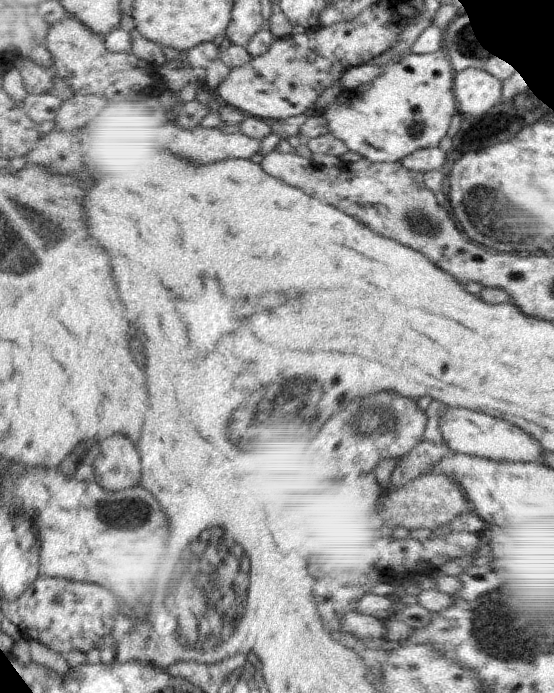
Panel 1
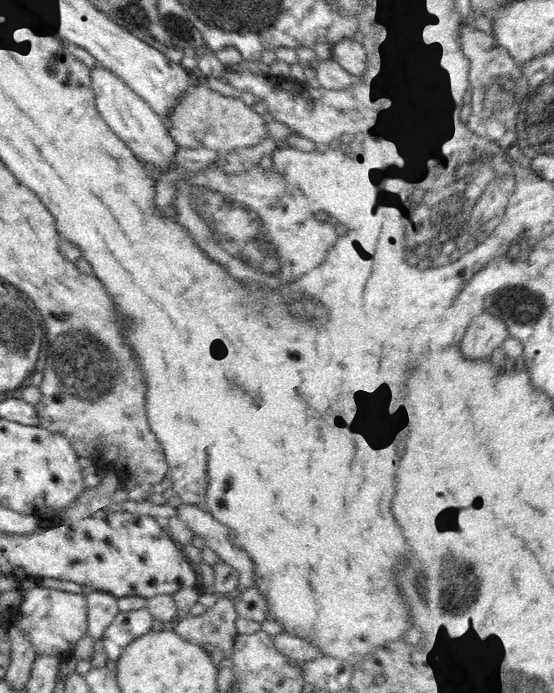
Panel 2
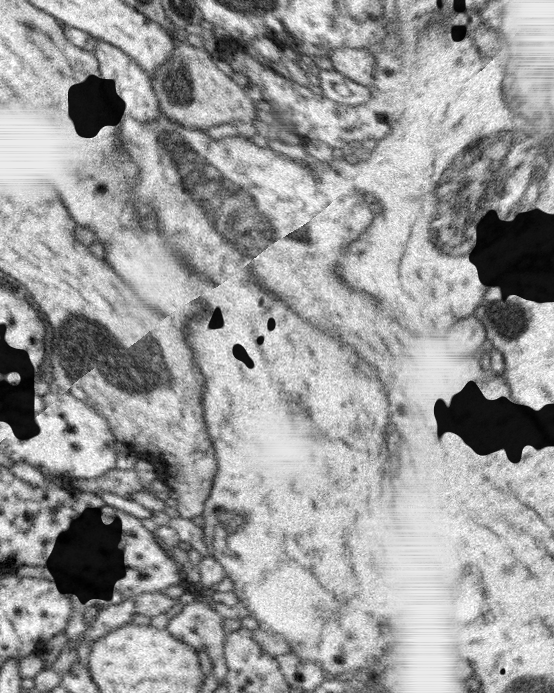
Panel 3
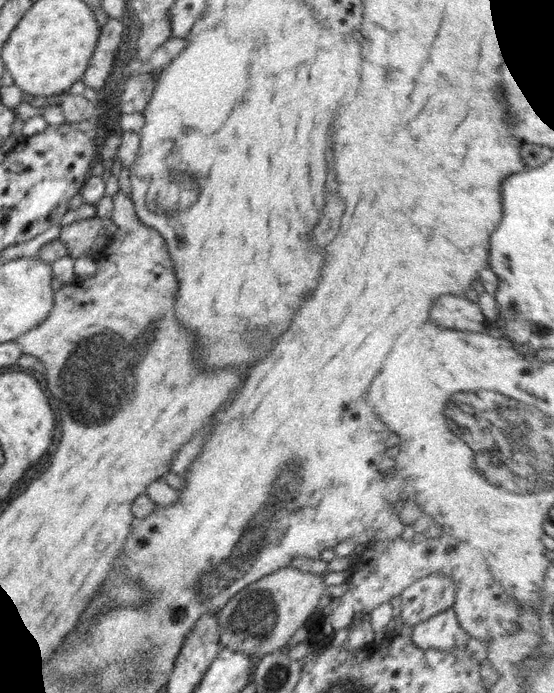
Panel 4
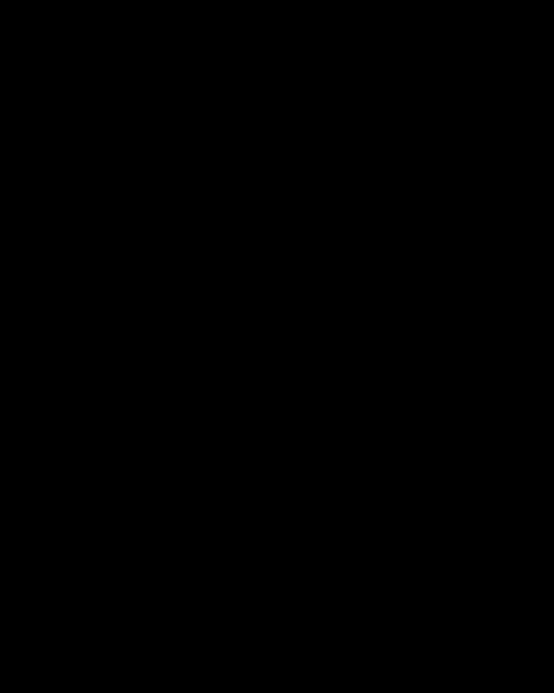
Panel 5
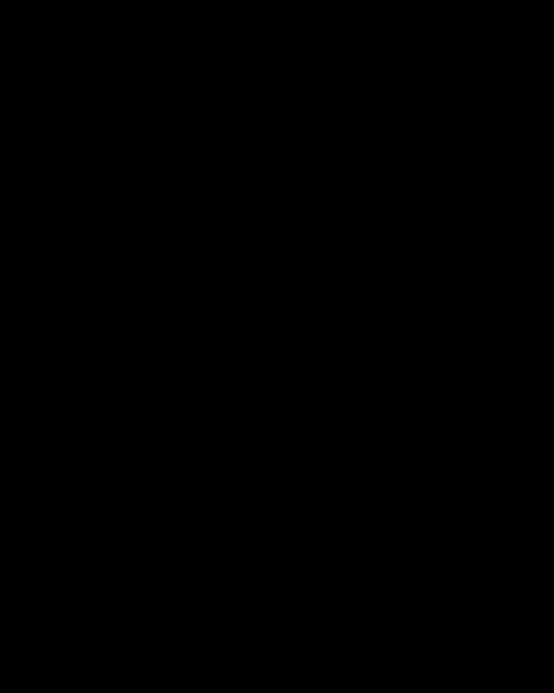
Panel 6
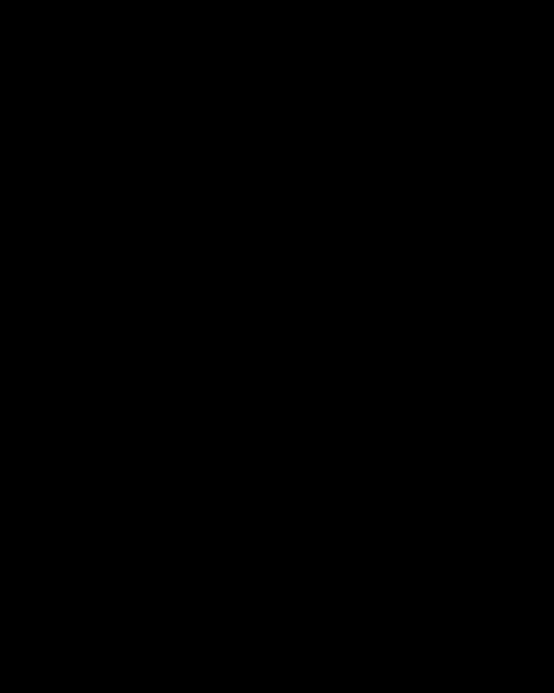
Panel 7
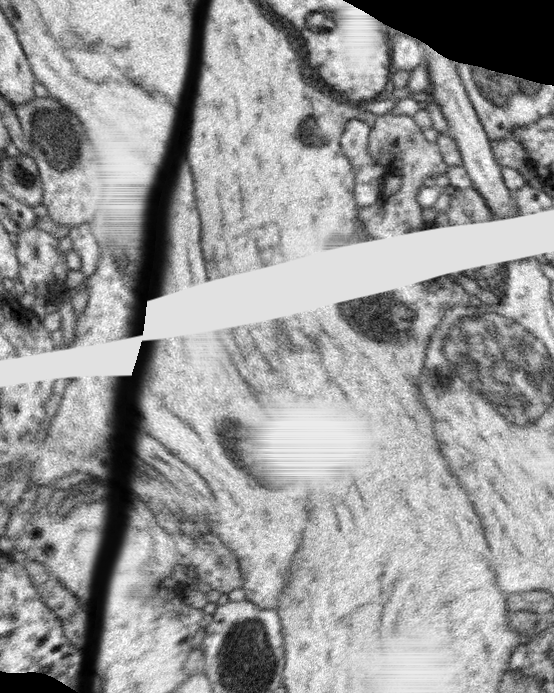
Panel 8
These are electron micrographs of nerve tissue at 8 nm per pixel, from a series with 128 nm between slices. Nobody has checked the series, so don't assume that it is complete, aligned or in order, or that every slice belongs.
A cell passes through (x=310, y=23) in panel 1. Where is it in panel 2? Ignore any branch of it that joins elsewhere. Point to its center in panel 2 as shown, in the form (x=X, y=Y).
(x=54, y=621)

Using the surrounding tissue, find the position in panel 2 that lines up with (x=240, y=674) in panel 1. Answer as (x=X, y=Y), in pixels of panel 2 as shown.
(x=479, y=119)

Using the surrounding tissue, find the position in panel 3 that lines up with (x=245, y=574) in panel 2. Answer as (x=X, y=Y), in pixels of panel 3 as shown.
(x=242, y=573)

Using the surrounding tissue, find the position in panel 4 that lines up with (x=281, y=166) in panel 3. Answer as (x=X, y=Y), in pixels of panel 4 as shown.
(x=342, y=517)

